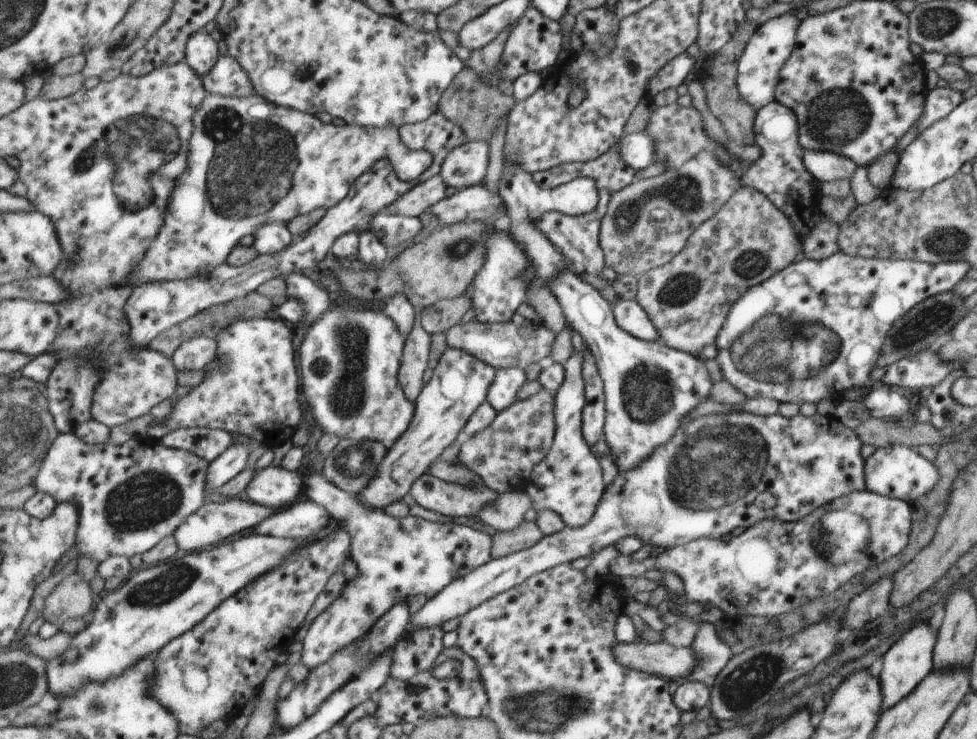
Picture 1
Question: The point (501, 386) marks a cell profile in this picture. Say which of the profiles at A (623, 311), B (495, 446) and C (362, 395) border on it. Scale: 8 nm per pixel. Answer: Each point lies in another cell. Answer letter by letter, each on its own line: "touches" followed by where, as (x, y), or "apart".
A: apart
B: touches (504, 408)
C: apart

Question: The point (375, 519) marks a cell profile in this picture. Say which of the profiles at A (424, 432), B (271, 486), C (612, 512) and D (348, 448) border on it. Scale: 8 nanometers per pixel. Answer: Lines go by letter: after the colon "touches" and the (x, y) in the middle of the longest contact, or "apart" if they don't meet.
A: touches (366, 503)
B: touches (303, 486)
C: touches (458, 578)
D: touches (337, 486)

